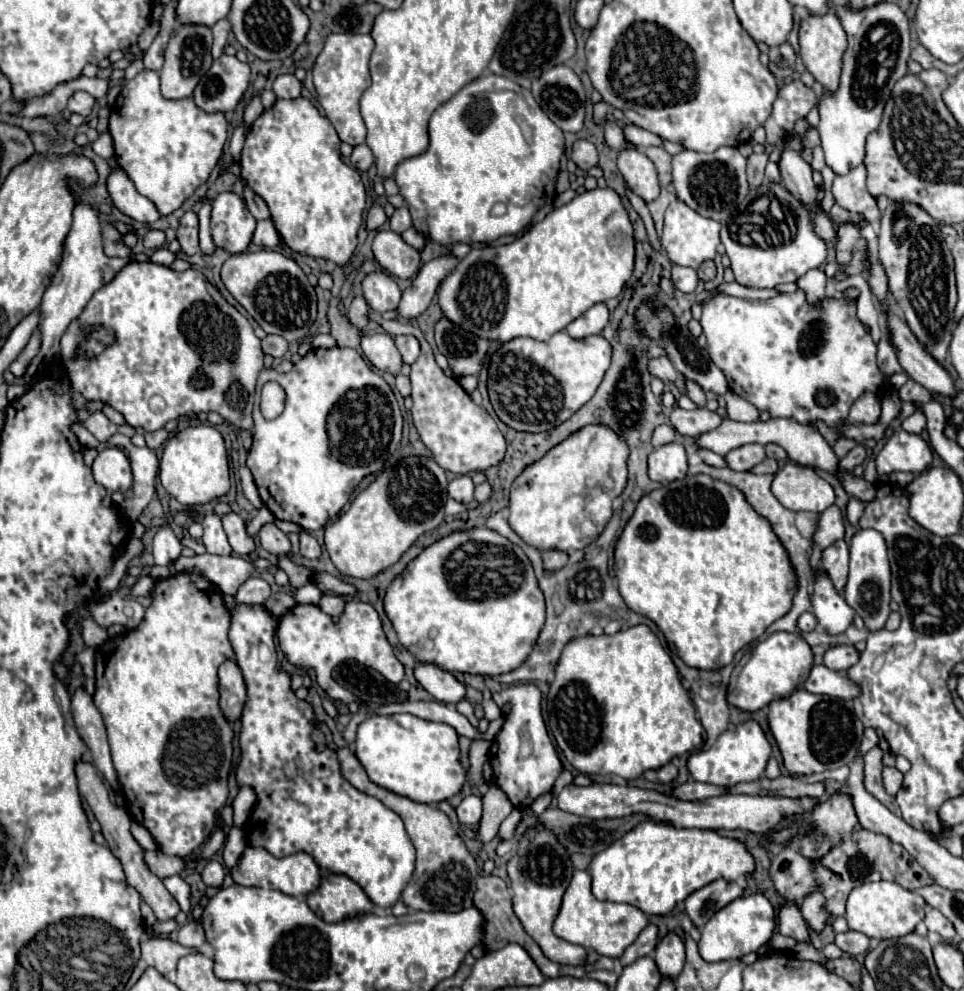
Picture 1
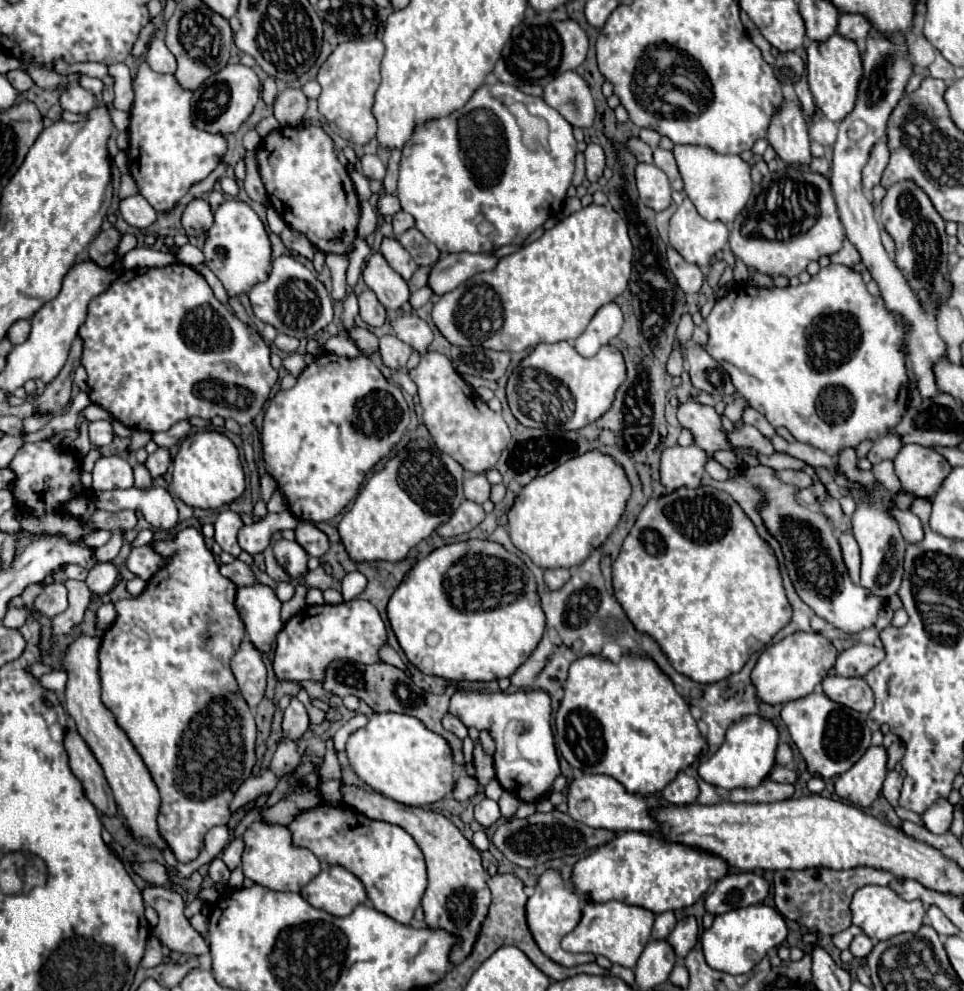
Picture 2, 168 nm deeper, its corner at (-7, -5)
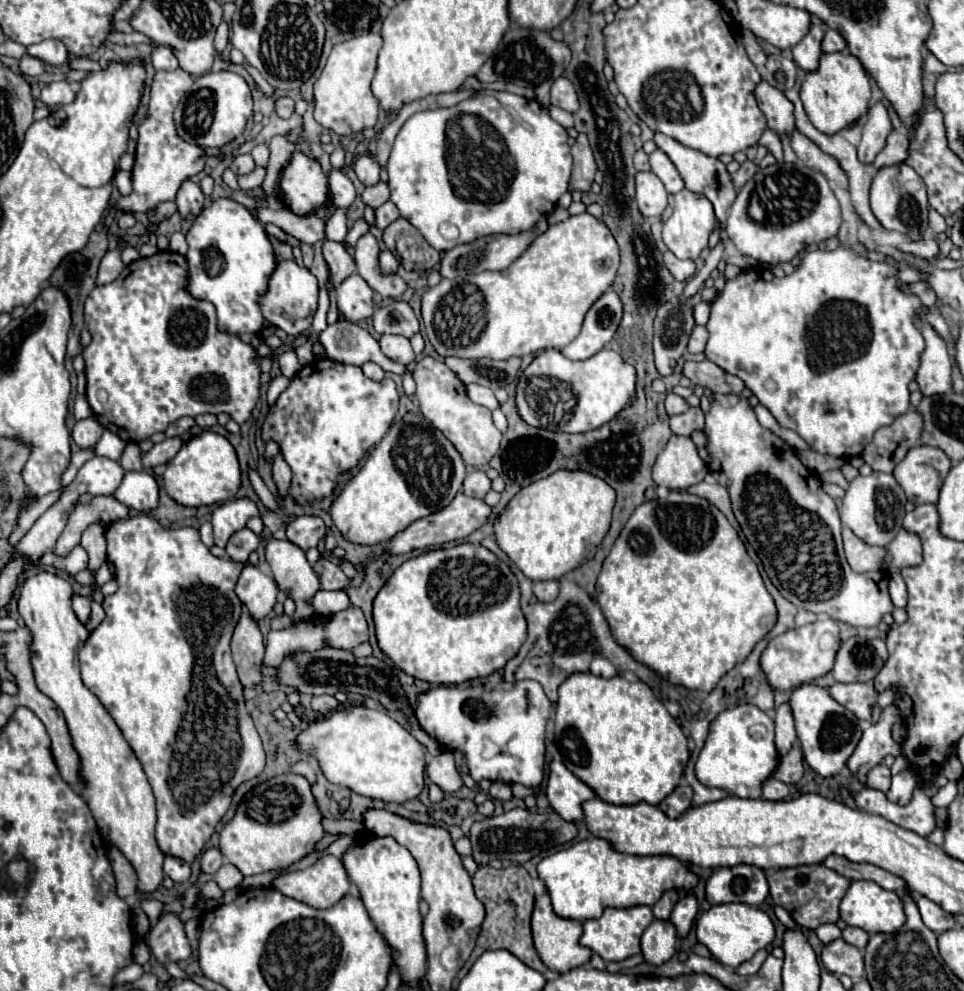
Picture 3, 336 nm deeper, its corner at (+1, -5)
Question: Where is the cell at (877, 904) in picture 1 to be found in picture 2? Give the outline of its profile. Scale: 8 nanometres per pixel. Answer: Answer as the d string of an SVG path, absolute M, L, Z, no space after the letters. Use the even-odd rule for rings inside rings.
M866 885L854 893L850 911L852 911L854 925L858 925L868 937L872 937L876 941L884 941L884 939L890 939L900 933L916 933L922 925L926 907L922 901L906 901L906 899L898 897L890 887Z

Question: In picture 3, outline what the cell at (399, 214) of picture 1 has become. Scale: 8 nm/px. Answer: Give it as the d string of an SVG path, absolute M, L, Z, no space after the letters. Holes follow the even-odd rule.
M386 201L382 207L376 209L376 227L386 229L390 223L394 223L400 217L396 205L392 201Z

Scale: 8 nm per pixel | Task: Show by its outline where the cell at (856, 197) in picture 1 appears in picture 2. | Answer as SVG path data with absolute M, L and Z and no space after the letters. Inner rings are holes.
M878 141L872 151L870 151L870 159L862 171L862 185L864 185L864 191L870 195L872 187L880 183L880 177L888 165L888 159L890 159L890 151L888 151L888 143L886 141Z

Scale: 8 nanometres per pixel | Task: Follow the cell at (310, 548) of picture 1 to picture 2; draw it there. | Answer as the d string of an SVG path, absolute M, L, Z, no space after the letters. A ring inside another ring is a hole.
M300 521L298 527L294 529L296 531L296 541L304 547L304 551L312 557L322 557L330 543L328 543L328 537L326 533L322 533L314 523L308 523L308 521Z

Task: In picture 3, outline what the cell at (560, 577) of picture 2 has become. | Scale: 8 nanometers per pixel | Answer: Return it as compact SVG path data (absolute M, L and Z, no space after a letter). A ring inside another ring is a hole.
M536 581L534 583L534 595L540 601L554 601L554 597L558 595L558 581Z

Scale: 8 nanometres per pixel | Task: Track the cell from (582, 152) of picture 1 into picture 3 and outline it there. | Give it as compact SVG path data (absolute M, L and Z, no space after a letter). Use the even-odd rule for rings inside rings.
M582 133L578 135L572 147L572 157L574 157L574 169L572 169L572 179L570 179L570 191L572 189L588 191L596 175L596 163L594 163L594 155L592 155L586 135Z

